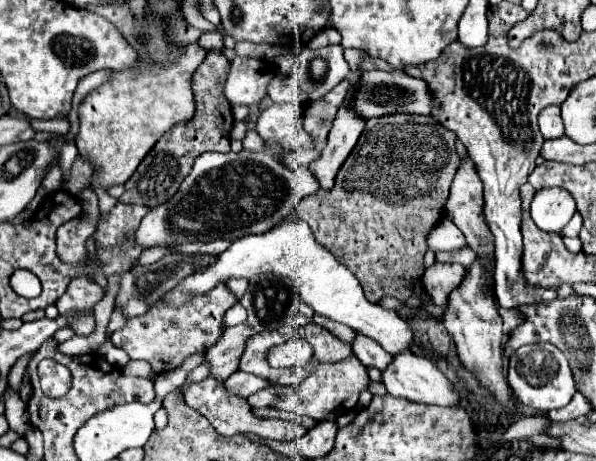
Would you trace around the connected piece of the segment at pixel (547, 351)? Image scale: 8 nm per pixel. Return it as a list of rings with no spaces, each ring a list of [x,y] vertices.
[[[529,344],[529,346],[519,348],[509,358],[507,382],[513,388],[515,396],[523,404],[533,406],[539,412],[549,412],[549,410],[555,410],[555,408],[563,408],[573,398],[573,394],[577,392],[571,368],[567,364],[567,358],[553,344]]]

